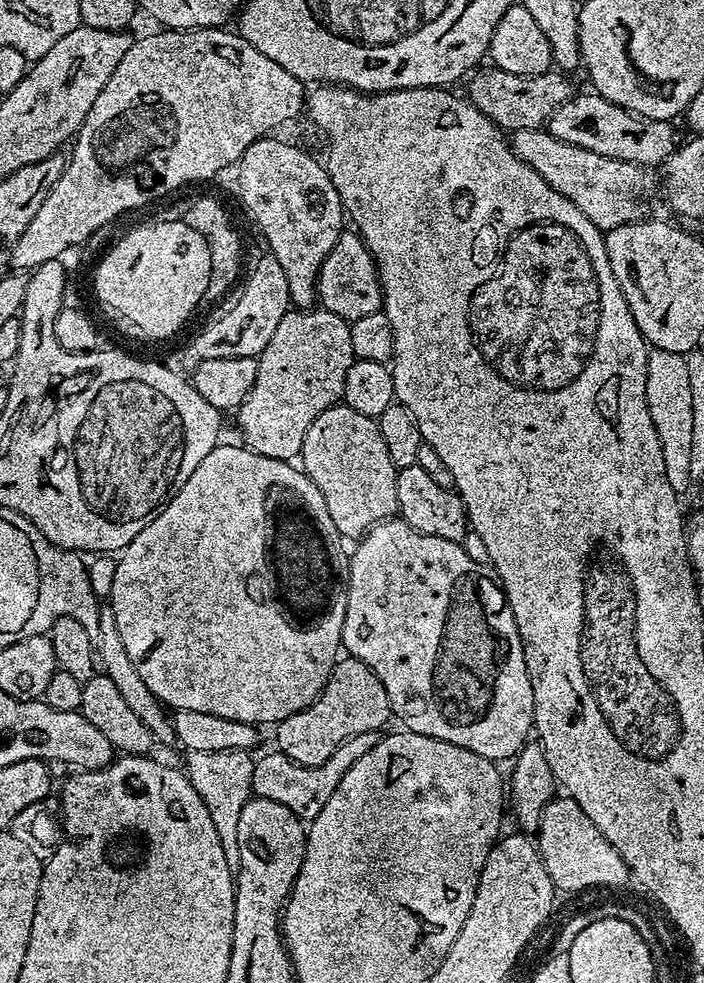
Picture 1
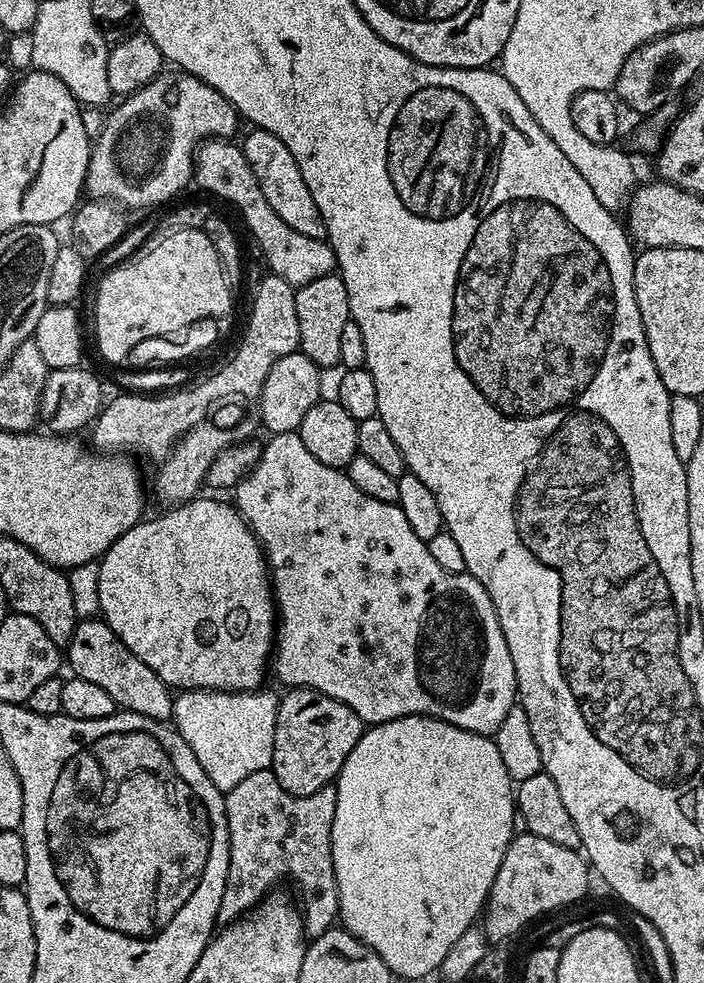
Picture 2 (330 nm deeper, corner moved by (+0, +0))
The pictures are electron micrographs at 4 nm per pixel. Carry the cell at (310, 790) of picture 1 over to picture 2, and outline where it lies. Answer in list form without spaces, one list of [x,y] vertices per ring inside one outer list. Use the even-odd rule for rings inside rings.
[[[258,770],[258,774],[250,774],[243,782],[238,782],[227,792],[224,797],[224,813],[228,823],[228,841],[230,842],[230,862],[228,863],[228,873],[226,874],[226,890],[222,894],[222,906],[218,906],[216,915],[217,925],[225,926],[232,923],[233,920],[240,919],[245,912],[251,912],[265,896],[273,891],[275,884],[280,884],[283,880],[289,880],[290,883],[296,884],[300,891],[298,895],[298,907],[304,918],[304,930],[309,937],[315,938],[321,936],[327,928],[333,927],[337,923],[340,915],[340,903],[338,902],[338,882],[334,874],[334,858],[332,857],[332,823],[334,822],[334,810],[336,809],[336,789],[329,786],[318,790],[309,796],[295,796],[286,790],[278,782],[278,778],[271,770]]]

